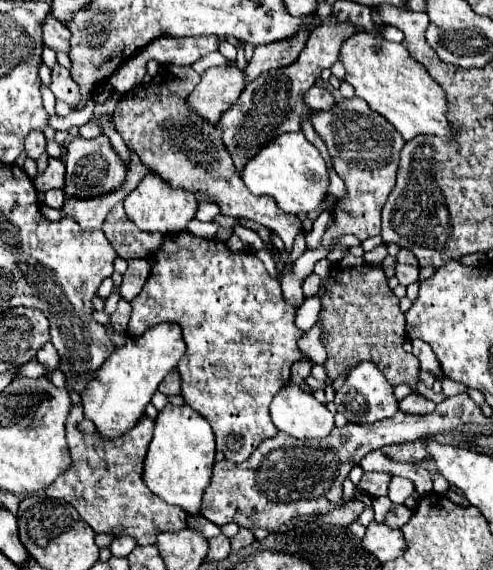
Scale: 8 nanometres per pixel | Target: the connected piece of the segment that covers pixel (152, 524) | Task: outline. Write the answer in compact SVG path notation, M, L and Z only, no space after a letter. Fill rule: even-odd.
M73 404L73 410L67 418L67 442L73 464L67 474L61 474L45 490L47 496L73 504L79 516L95 532L133 536L137 544L155 544L161 532L179 532L187 528L187 512L157 498L143 482L143 462L147 456L147 446L153 438L155 422L149 416L141 416L125 434L117 438L103 438L99 432L81 432L77 424L83 419L83 408Z

